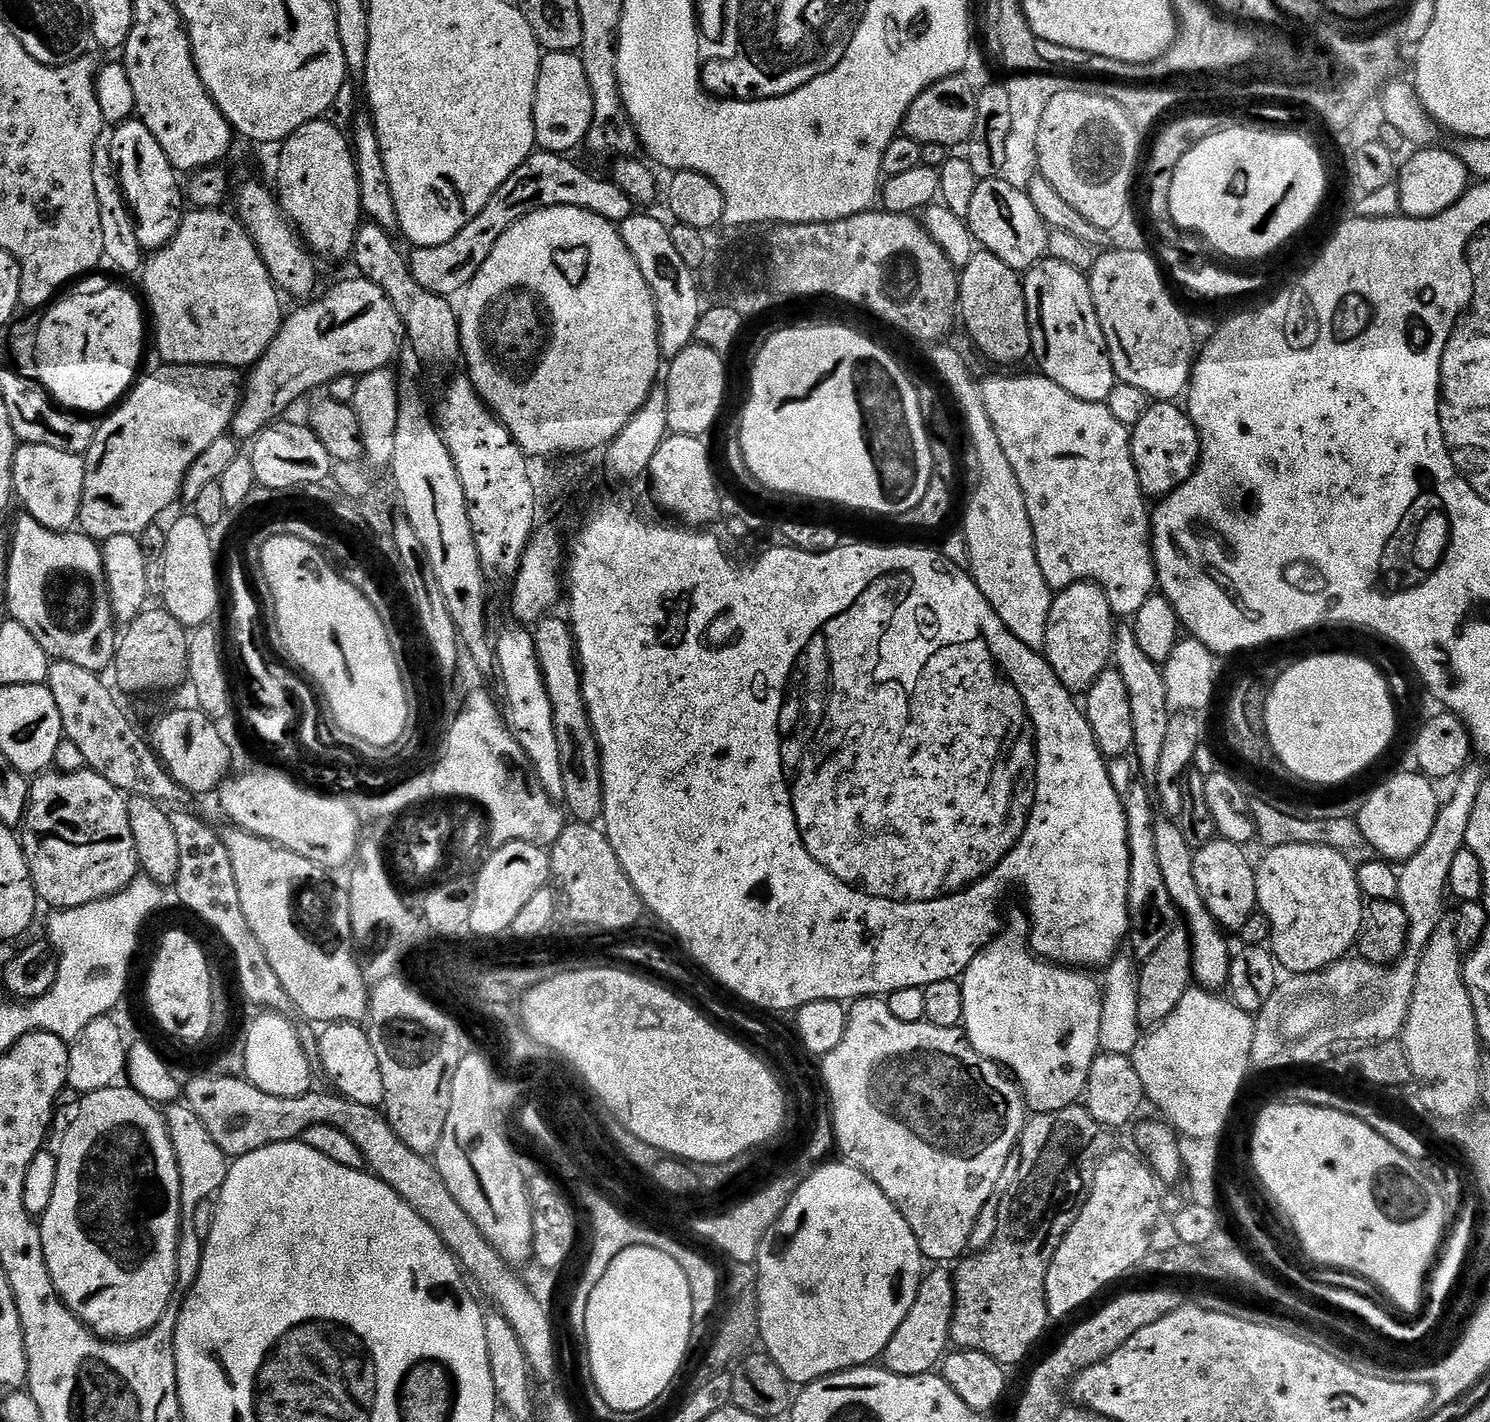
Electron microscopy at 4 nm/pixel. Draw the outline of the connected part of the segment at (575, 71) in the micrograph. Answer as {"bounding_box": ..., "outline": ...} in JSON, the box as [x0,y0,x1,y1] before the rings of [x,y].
{"bounding_box":[534,52,594,154],"outline":[[[544,52],[540,57],[538,86],[534,94],[534,130],[536,131],[536,148],[542,152],[559,152],[572,154],[576,147],[583,145],[588,138],[588,131],[594,118],[594,91],[590,72],[584,69],[581,57],[574,52]]]}

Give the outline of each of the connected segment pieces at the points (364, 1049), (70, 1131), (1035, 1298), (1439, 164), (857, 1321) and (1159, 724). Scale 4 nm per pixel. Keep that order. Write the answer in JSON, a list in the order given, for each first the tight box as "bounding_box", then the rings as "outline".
[{"bounding_box":[320,1020,384,1108],"outline":[[[344,1020],[329,1023],[323,1030],[325,1032],[320,1036],[320,1064],[333,1084],[329,1085],[348,1100],[380,1108],[384,1103],[382,1070],[378,1066],[378,1054],[374,1054],[374,1046],[370,1046],[367,1031],[359,1023]]]},{"bounding_box":[38,1087,180,1340],"outline":[[[120,1087],[100,1089],[80,1100],[80,1109],[77,1110],[72,1125],[65,1130],[64,1141],[60,1144],[52,1197],[44,1208],[44,1217],[39,1217],[38,1220],[42,1250],[52,1285],[56,1287],[64,1305],[102,1340],[132,1340],[135,1336],[145,1336],[160,1321],[162,1314],[166,1314],[170,1298],[176,1290],[176,1247],[180,1245],[180,1171],[178,1158],[174,1154],[174,1142],[170,1142],[163,1111],[133,1087]]]},{"bounding_box":[951,1106,1113,1366],"outline":[[[1084,1106],[1042,1112],[1025,1123],[1018,1145],[1018,1178],[1014,1178],[1010,1194],[1006,1194],[1002,1206],[998,1206],[998,1231],[994,1234],[994,1242],[990,1242],[984,1252],[961,1259],[954,1268],[956,1309],[952,1315],[951,1343],[957,1349],[969,1348],[1011,1366],[1022,1363],[1028,1351],[1043,1338],[1050,1323],[1046,1302],[1046,1274],[1050,1262],[1090,1198],[1100,1164],[1113,1151],[1112,1136],[1113,1133],[1102,1127]]]},{"bounding_box":[1398,146,1470,220],"outline":[[[1429,146],[1413,151],[1408,161],[1398,168],[1398,187],[1400,189],[1400,212],[1409,220],[1434,218],[1450,206],[1454,206],[1470,187],[1468,167],[1457,158],[1455,151],[1448,152],[1441,146]]]},{"bounding_box":[754,1162,926,1386],"outline":[[[825,1162],[812,1172],[808,1177],[804,1176],[800,1181],[798,1190],[789,1200],[789,1204],[782,1211],[780,1217],[766,1230],[762,1242],[758,1246],[756,1263],[756,1285],[754,1291],[758,1297],[760,1305],[760,1340],[763,1351],[770,1357],[777,1366],[786,1374],[789,1384],[793,1386],[803,1386],[814,1382],[823,1376],[832,1376],[836,1372],[844,1372],[848,1368],[863,1368],[879,1361],[884,1355],[884,1347],[894,1338],[894,1330],[902,1326],[902,1318],[910,1314],[910,1306],[914,1306],[916,1295],[920,1289],[920,1282],[926,1275],[926,1261],[920,1252],[918,1242],[906,1222],[902,1218],[900,1209],[882,1190],[875,1184],[868,1175],[847,1162],[832,1164]]]},{"bounding_box":[1112,627,1173,774],"outline":[[[1131,627],[1117,631],[1112,645],[1112,660],[1114,671],[1122,674],[1122,682],[1126,682],[1126,694],[1130,694],[1130,718],[1134,722],[1134,757],[1140,763],[1140,768],[1148,774],[1158,770],[1158,762],[1162,755],[1162,745],[1166,739],[1166,730],[1170,726],[1173,713],[1168,707],[1166,698],[1166,682],[1161,665],[1150,662],[1146,654],[1139,648],[1136,635]]]}]

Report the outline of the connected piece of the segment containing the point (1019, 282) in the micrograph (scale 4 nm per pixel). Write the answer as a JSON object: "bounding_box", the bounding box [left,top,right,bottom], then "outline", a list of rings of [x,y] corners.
{"bounding_box":[958,250,1032,364],"outline":[[[983,250],[959,273],[960,302],[958,316],[976,348],[996,364],[1020,364],[1032,356],[1028,325],[1028,307],[1021,273],[1006,266],[1002,258]]]}

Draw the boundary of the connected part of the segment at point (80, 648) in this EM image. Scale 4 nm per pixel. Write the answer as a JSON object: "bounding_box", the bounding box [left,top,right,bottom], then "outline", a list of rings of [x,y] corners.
{"bounding_box":[8,514,118,674],"outline":[[[20,514],[16,520],[16,533],[10,536],[8,614],[11,619],[22,622],[22,626],[26,626],[26,630],[38,638],[38,646],[42,646],[42,650],[46,650],[53,661],[72,662],[97,674],[107,673],[113,667],[118,624],[112,615],[112,599],[108,597],[104,554],[101,545],[89,536],[76,530],[51,532],[32,516]]]}

